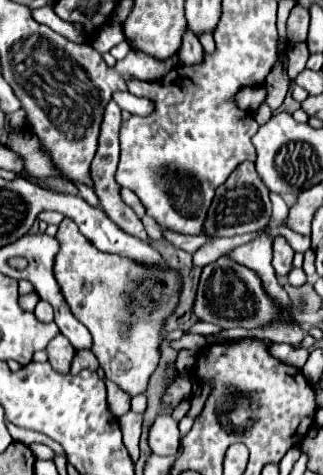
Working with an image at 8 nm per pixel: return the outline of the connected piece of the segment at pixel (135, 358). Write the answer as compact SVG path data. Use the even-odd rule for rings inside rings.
M71 218L59 224L57 240L61 248L55 256L55 280L71 314L91 332L91 350L99 366L129 396L143 394L159 362L161 324L177 306L181 278L167 266L143 268L133 260L97 250L95 244L81 236Z

